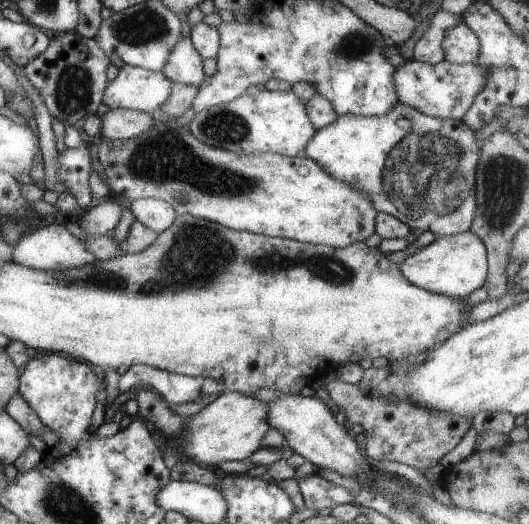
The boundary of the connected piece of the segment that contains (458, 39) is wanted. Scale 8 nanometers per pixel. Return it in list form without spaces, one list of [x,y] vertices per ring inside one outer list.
[[[464,23],[447,31],[442,47],[444,60],[450,63],[470,63],[480,55],[479,37]]]

